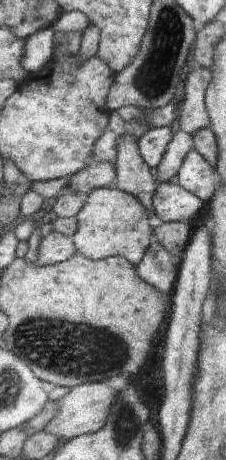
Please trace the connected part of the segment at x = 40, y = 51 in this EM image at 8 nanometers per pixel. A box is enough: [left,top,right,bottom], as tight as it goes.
[22,25,56,72]

